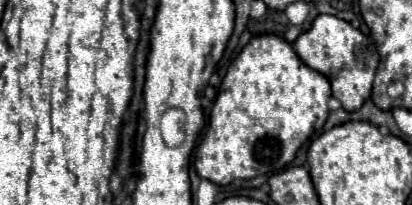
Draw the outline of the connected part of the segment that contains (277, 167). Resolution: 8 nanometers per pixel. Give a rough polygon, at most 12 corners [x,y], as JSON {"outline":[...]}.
{"outline":[[276,34],[220,84],[196,172],[284,170],[324,126],[328,78]]}

